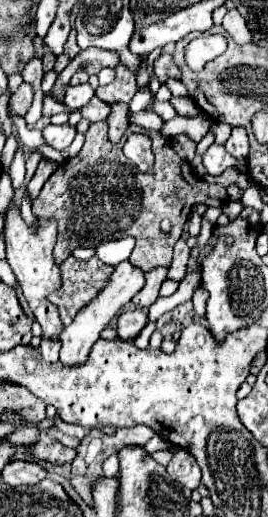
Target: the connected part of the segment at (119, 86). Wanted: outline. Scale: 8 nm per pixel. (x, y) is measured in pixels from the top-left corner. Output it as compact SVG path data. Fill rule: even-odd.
M119 63L115 67L115 73L117 73L115 81L109 83L109 85L105 85L105 87L97 87L95 95L101 101L109 103L109 105L113 105L113 103L129 103L133 99L133 95L137 93L135 73L129 71L127 67L123 67L123 63Z

